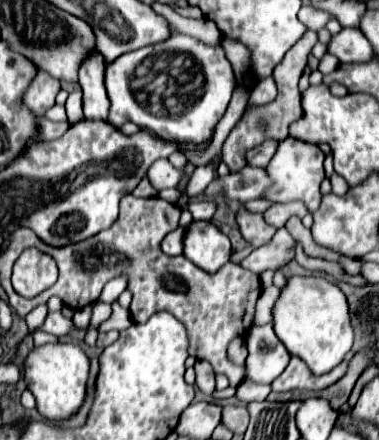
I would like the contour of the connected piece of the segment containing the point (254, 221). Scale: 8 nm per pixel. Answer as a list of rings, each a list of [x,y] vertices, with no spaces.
[[[240,205],[240,209],[238,209],[236,221],[238,221],[238,225],[240,225],[242,237],[244,237],[250,245],[254,245],[254,247],[260,247],[260,245],[264,245],[266,241],[270,241],[270,237],[272,237],[274,231],[276,231],[274,227],[266,225],[262,213],[252,213],[252,211],[244,209],[242,205]]]

